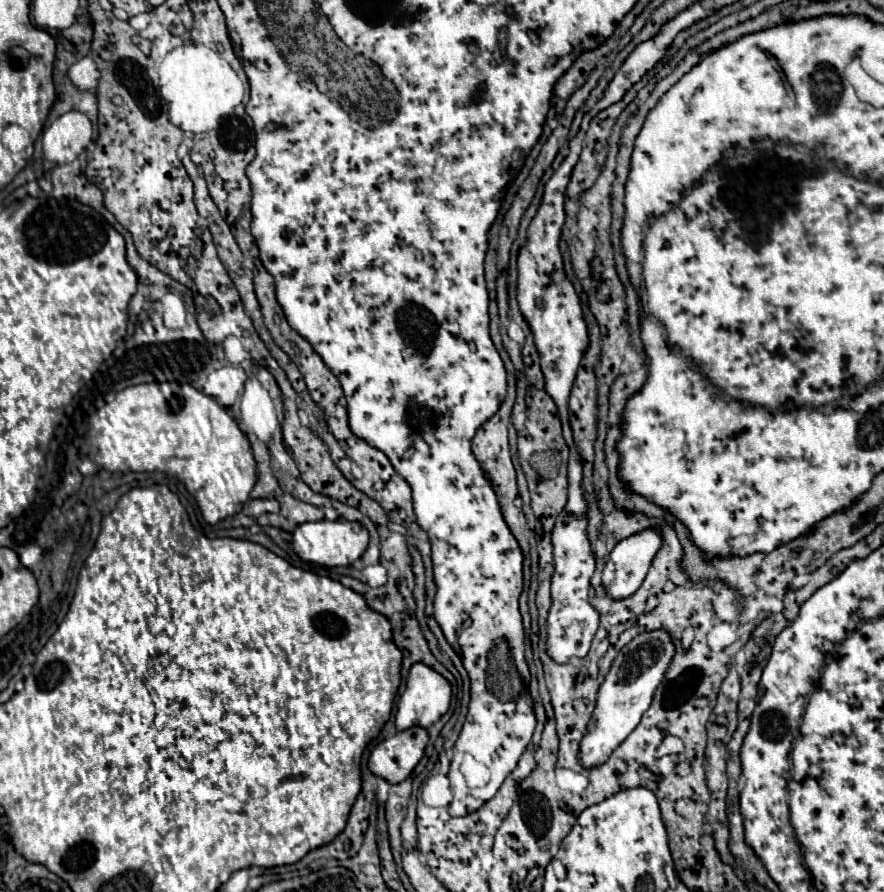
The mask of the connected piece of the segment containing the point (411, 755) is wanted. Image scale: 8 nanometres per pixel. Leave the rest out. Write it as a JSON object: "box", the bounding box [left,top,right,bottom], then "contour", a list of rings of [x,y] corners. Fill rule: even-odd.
{"box":[368,727,428,783],"contour":[[[410,727],[380,741],[368,759],[368,769],[388,783],[402,783],[424,755],[428,733],[422,727]]]}

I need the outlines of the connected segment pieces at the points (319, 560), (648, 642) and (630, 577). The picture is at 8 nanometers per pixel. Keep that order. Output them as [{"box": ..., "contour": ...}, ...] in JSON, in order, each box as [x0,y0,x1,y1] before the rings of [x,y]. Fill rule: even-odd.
[{"box":[292,521,368,567],"contour":[[[314,521],[298,525],[292,533],[292,549],[294,553],[308,563],[324,565],[324,567],[340,567],[350,565],[362,557],[368,547],[368,531],[360,523],[352,521]]]},{"box":[578,631,674,769],"contour":[[[650,631],[632,639],[614,659],[604,683],[598,689],[596,709],[588,723],[588,733],[580,741],[578,763],[584,769],[594,769],[608,761],[612,751],[636,729],[642,713],[650,707],[652,695],[660,685],[670,661],[674,657],[674,643],[666,631]]]},{"box":[602,529,662,599],"contour":[[[646,529],[642,533],[636,533],[624,541],[620,541],[612,553],[608,555],[608,561],[606,561],[606,567],[602,571],[602,585],[608,593],[608,597],[612,599],[624,599],[624,597],[630,597],[632,593],[636,593],[636,589],[642,585],[648,569],[650,569],[650,563],[656,555],[656,551],[660,549],[662,545],[662,535],[658,529]]]}]

